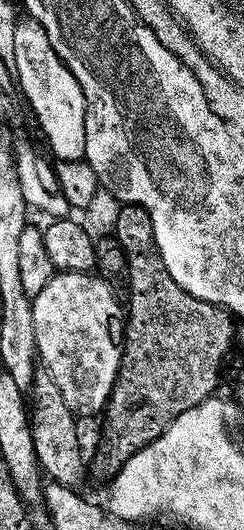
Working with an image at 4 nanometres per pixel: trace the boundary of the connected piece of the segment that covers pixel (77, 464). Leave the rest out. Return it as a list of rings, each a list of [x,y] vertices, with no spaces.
[[[46,371],[38,372],[31,388],[31,434],[38,463],[42,472],[58,485],[76,488],[81,477],[87,473],[85,457],[79,447],[77,419],[65,405],[65,401]]]

